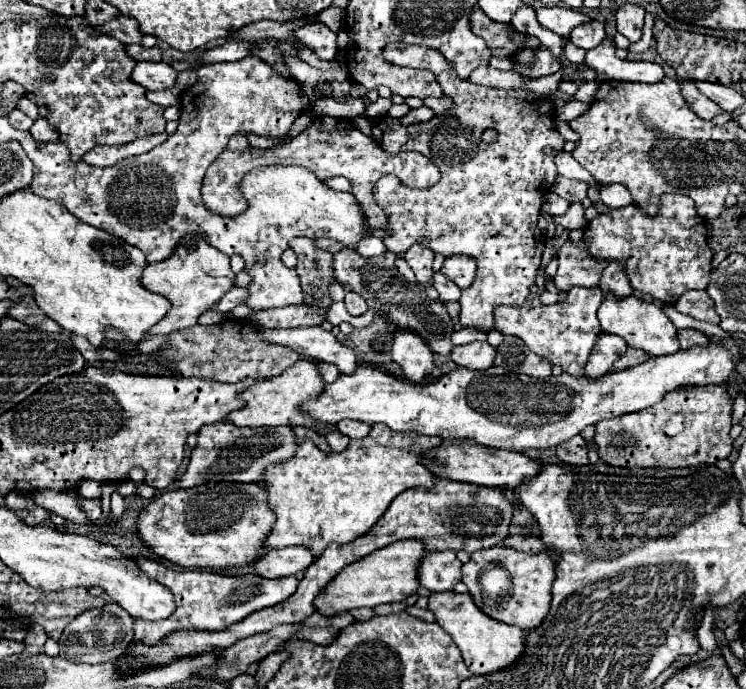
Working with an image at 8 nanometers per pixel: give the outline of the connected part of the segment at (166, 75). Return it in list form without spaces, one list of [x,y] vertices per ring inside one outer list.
[[[158,61],[158,63],[138,63],[132,73],[134,81],[138,81],[148,91],[160,91],[170,89],[176,83],[176,71],[172,65]]]

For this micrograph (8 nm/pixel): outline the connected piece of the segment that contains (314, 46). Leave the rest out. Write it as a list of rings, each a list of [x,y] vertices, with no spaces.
[[[314,23],[314,25],[306,25],[302,29],[298,29],[296,37],[308,45],[314,55],[318,59],[324,59],[324,61],[332,61],[338,53],[338,47],[336,47],[336,33],[330,31],[326,25],[322,23]]]

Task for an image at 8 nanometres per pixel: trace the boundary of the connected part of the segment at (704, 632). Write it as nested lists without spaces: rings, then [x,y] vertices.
[[[710,608],[706,609],[702,623],[697,631],[700,647],[708,649],[708,651],[712,651],[712,649],[717,647],[717,642],[712,632],[712,623],[714,621],[714,617],[714,611],[712,611]]]

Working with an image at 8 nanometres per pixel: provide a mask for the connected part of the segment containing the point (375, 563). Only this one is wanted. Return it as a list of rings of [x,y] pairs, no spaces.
[[[418,539],[410,541],[396,541],[392,545],[386,545],[364,559],[348,565],[338,573],[338,577],[322,591],[322,595],[314,601],[316,609],[322,615],[336,615],[348,609],[358,609],[358,607],[376,607],[382,603],[396,603],[404,601],[406,597],[414,595],[416,589],[420,587],[418,579],[418,569],[422,555],[426,553],[426,547]]]

